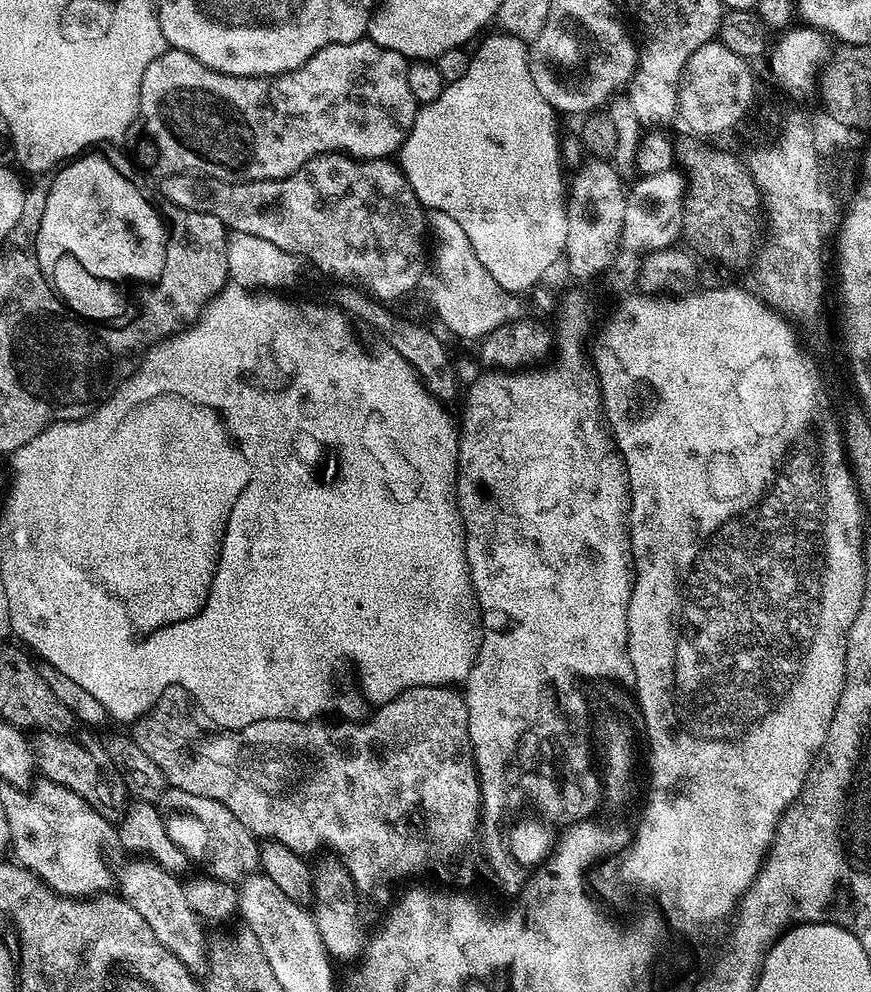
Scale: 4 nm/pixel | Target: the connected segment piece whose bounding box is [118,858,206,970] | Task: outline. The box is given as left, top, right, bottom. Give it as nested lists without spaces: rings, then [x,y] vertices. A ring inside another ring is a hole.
[[[132,858],[124,869],[118,872],[119,895],[146,918],[146,926],[154,930],[154,938],[166,946],[177,958],[183,962],[189,970],[196,970],[200,963],[206,960],[206,936],[200,929],[201,917],[186,902],[186,888],[183,883],[179,884],[168,873],[169,869],[163,864],[156,863],[151,858]]]

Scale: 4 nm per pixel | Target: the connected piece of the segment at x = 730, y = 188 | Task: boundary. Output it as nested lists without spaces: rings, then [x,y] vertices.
[[[687,138],[688,140],[684,140],[675,145],[674,148],[674,160],[677,165],[682,169],[682,173],[684,175],[685,180],[687,181],[687,188],[685,190],[685,198],[684,198],[684,222],[683,222],[683,239],[688,239],[687,247],[691,249],[693,253],[699,254],[701,252],[704,256],[710,256],[714,260],[718,260],[722,264],[744,264],[753,259],[754,253],[758,248],[758,237],[762,232],[762,205],[760,203],[760,191],[758,190],[758,186],[754,182],[754,178],[750,174],[750,170],[748,169],[747,163],[743,159],[740,160],[736,156],[731,156],[728,152],[723,152],[720,148],[711,148],[711,143],[705,142],[700,138]]]

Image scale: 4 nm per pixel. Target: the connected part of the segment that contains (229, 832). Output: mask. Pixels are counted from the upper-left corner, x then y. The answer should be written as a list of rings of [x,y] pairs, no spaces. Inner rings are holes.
[[[174,787],[167,789],[163,800],[162,815],[170,838],[185,857],[189,856],[190,859],[205,864],[208,867],[207,875],[211,879],[234,882],[259,865],[257,841],[249,829],[244,828],[242,822],[238,822],[238,818],[226,810],[226,806],[222,806],[222,802],[214,798],[202,798],[198,794],[188,794],[186,790]]]

